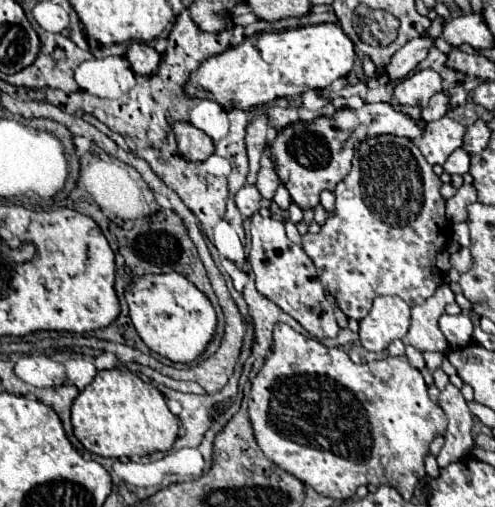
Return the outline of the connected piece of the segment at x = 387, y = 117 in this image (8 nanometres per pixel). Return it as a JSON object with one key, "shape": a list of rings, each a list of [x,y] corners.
{"shape":[[[363,104],[357,110],[337,110],[333,116],[321,116],[313,122],[295,122],[287,128],[277,130],[275,142],[271,142],[269,154],[273,158],[273,168],[277,172],[279,184],[285,186],[291,194],[291,200],[305,212],[313,210],[319,204],[319,194],[323,190],[333,192],[335,186],[349,174],[353,150],[369,138],[375,136],[405,136],[419,138],[423,132],[415,126],[411,116],[397,112],[391,104]]]}

